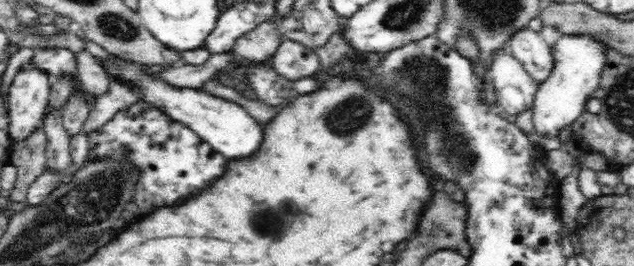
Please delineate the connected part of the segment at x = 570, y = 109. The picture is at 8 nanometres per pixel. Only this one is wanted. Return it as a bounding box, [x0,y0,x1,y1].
[532,34,606,138]

